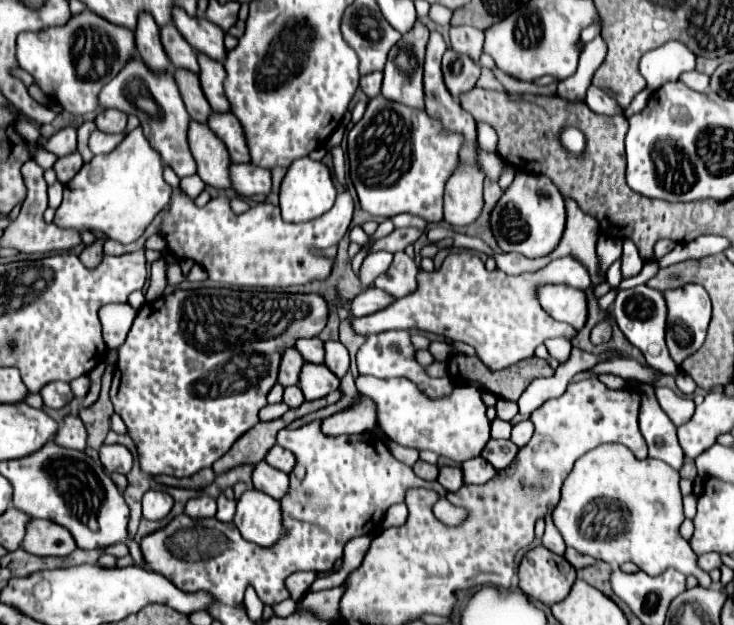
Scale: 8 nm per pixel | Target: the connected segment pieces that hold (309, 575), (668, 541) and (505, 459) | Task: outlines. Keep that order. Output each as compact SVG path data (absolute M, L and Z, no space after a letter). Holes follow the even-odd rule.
M297 572L297 574L291 574L291 578L287 578L287 590L289 590L291 598L295 602L301 602L315 580L317 580L315 572Z
M603 444L581 456L567 476L561 500L553 510L557 530L561 532L565 544L577 552L589 554L613 566L633 562L651 576L657 576L667 568L677 568L685 576L697 576L701 586L711 586L711 576L697 568L695 552L689 542L679 536L683 520L679 472L659 460L637 460L631 450L621 444ZM591 504L603 504L607 510L617 510L617 516L623 520L623 528L617 530L617 536L613 536L615 530L593 530L589 536L581 530L581 520Z
M489 440L481 456L495 466L495 470L505 470L517 456L519 448L511 440Z

